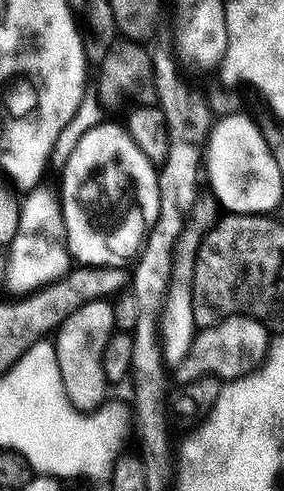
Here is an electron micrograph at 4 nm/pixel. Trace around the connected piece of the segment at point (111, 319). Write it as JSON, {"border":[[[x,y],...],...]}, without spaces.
{"border":[[[108,300],[86,302],[86,306],[78,306],[78,310],[70,314],[70,318],[63,320],[54,333],[58,374],[62,374],[63,388],[68,400],[82,412],[99,408],[107,397],[104,355],[108,352],[108,343],[111,342],[112,331],[116,328],[116,312],[110,305]]]}

